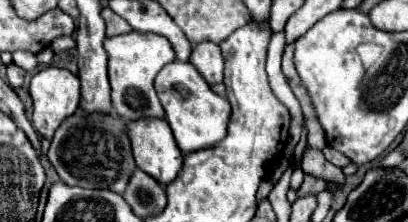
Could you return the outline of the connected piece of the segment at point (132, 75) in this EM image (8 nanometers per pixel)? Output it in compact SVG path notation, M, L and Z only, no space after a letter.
M130 31L124 35L106 37L104 49L108 53L108 77L112 87L112 105L116 113L126 121L136 121L142 117L164 117L164 109L154 91L154 77L166 63L172 63L176 59L168 39L156 33Z

